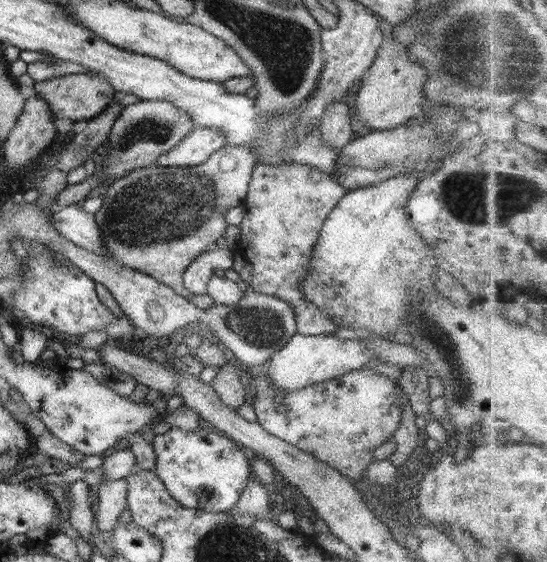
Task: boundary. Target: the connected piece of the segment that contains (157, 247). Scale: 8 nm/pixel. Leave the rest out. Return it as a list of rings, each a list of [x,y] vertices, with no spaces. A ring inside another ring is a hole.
[[[250,145],[226,146],[214,152],[202,165],[192,167],[160,167],[149,165],[144,169],[129,172],[127,176],[115,180],[104,196],[102,208],[95,214],[98,231],[110,258],[119,261],[125,267],[143,272],[173,288],[188,302],[202,311],[213,306],[214,299],[206,294],[194,294],[183,284],[183,274],[194,258],[216,250],[222,244],[222,236],[228,227],[226,210],[242,206],[245,201],[252,172],[262,159],[257,157],[257,150]]]

